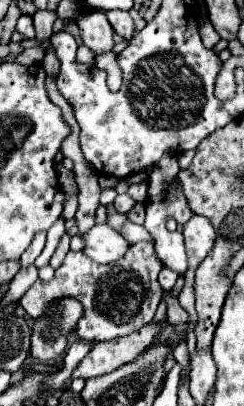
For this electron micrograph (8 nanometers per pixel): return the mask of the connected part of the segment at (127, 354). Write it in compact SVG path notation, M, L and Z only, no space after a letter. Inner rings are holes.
M150 322L138 332L132 332L130 336L114 338L108 342L96 342L88 356L72 372L72 378L96 378L134 360L144 348L148 348L154 342L160 328L162 322Z

